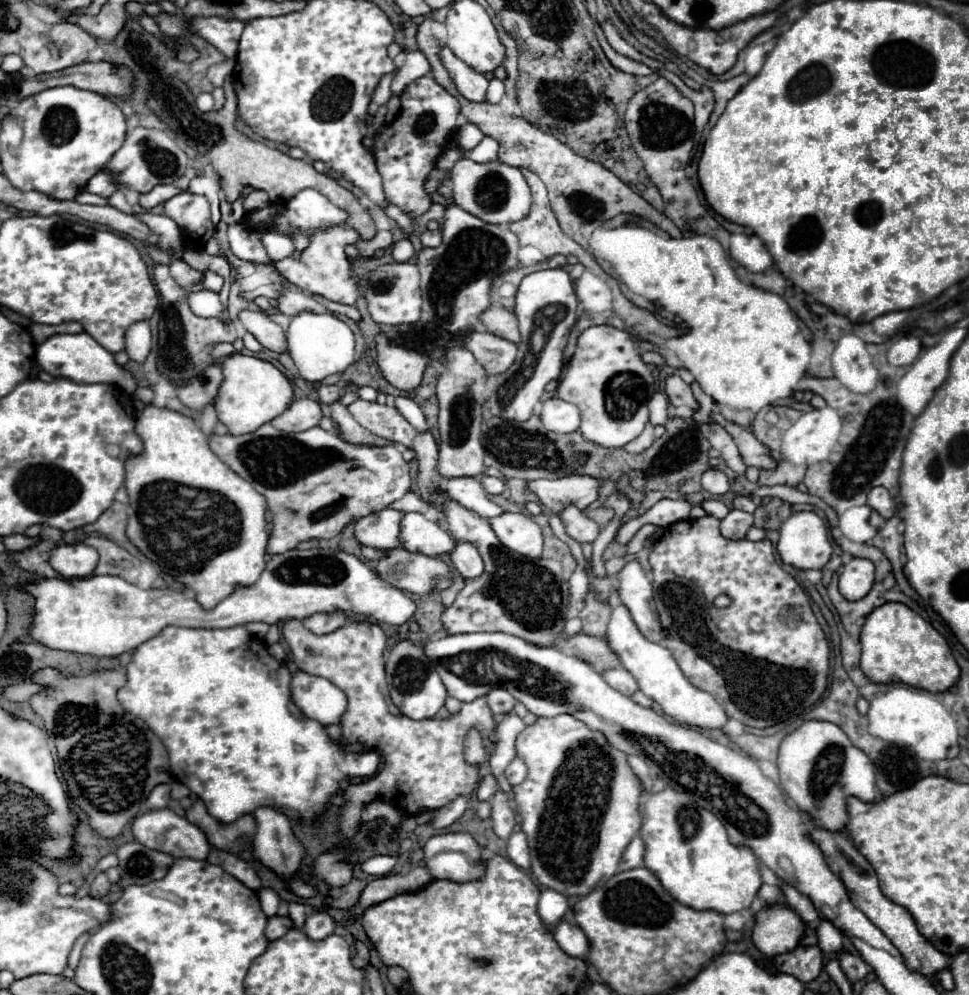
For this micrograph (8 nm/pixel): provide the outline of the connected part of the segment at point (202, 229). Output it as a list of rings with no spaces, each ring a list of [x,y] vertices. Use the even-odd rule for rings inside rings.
[[[179,192],[163,204],[163,214],[177,222],[189,248],[205,248],[205,244],[215,236],[211,208],[205,196]]]

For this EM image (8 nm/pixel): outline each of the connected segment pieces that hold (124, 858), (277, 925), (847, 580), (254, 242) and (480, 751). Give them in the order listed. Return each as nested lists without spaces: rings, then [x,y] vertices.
[[[127,842],[119,846],[117,858],[123,872],[129,874],[135,884],[147,884],[163,878],[173,864],[173,856],[149,850],[139,842]]]
[[[273,916],[273,918],[269,918],[269,922],[267,922],[265,936],[267,936],[269,940],[277,940],[277,938],[285,936],[291,928],[293,928],[293,922],[291,922],[289,916]]]
[[[851,558],[839,576],[841,594],[851,602],[865,598],[873,586],[873,572],[873,562],[865,558]]]
[[[229,226],[227,236],[229,236],[231,252],[235,256],[249,260],[249,262],[263,262],[263,264],[271,262],[257,230],[251,232],[247,226]]]
[[[471,728],[465,738],[465,760],[469,764],[477,764],[477,766],[481,766],[481,762],[487,760],[485,748],[483,748],[483,738],[477,728]]]

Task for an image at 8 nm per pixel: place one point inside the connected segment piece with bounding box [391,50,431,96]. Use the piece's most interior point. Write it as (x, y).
(416, 65)

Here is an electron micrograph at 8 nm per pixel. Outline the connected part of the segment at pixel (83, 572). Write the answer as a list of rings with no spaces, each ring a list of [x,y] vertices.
[[[79,542],[79,544],[63,544],[51,550],[49,564],[55,572],[65,578],[85,578],[91,576],[99,560],[95,548]]]

